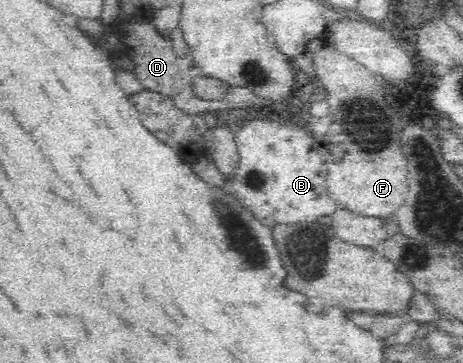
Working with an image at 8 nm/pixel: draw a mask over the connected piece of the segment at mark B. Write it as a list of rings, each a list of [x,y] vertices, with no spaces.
[[[260,111],[254,119],[247,120],[235,135],[240,160],[237,175],[232,182],[226,181],[224,189],[237,196],[244,206],[254,210],[256,218],[262,218],[268,226],[274,224],[300,224],[314,222],[318,216],[330,216],[336,210],[334,200],[326,194],[326,166],[322,160],[319,142],[306,134],[304,129],[296,126],[290,118],[274,117],[272,114]]]

